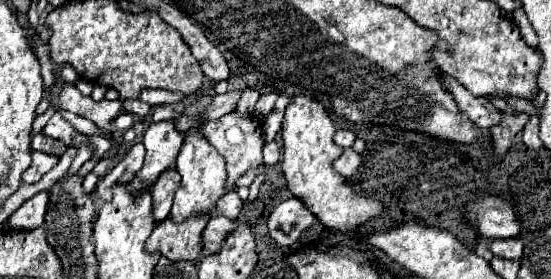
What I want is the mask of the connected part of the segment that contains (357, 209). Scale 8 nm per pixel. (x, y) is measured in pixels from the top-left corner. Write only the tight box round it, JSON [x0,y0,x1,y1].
[281,94,383,230]

